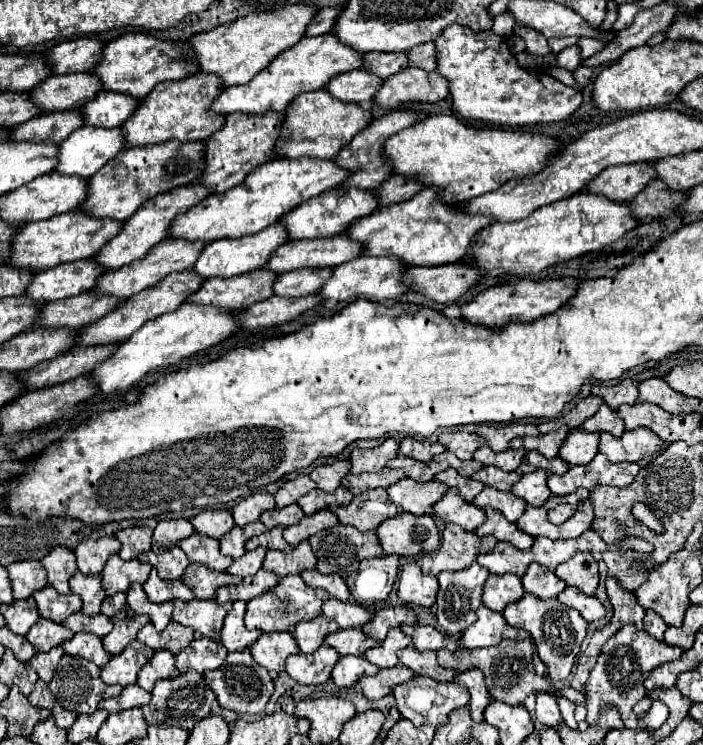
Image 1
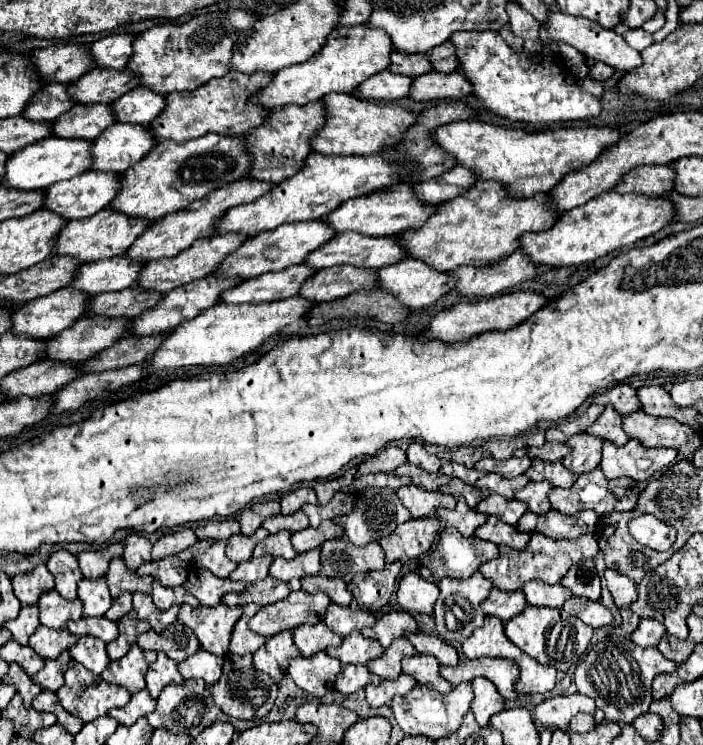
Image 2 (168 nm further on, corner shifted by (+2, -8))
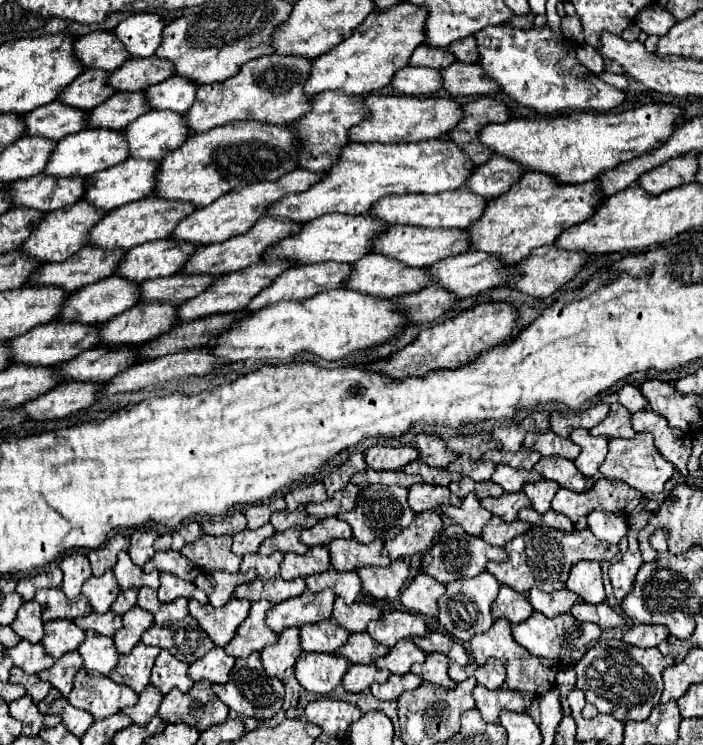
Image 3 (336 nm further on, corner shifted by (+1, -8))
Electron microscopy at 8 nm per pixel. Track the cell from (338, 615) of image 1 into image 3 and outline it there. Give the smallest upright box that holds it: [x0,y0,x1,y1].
[332,598,380,632]

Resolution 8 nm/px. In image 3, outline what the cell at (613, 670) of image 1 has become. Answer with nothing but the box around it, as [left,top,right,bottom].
[576,640,672,720]

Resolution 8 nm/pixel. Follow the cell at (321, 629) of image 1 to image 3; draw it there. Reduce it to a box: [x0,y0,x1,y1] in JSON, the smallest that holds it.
[300,618,350,654]

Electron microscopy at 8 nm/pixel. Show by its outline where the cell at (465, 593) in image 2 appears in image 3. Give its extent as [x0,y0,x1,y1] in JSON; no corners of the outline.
[438,572,500,642]

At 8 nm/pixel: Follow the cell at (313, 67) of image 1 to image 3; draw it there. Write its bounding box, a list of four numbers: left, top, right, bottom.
[304,4,428,96]

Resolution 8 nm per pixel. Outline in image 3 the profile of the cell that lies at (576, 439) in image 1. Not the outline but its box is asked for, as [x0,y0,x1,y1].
[570,428,608,478]

